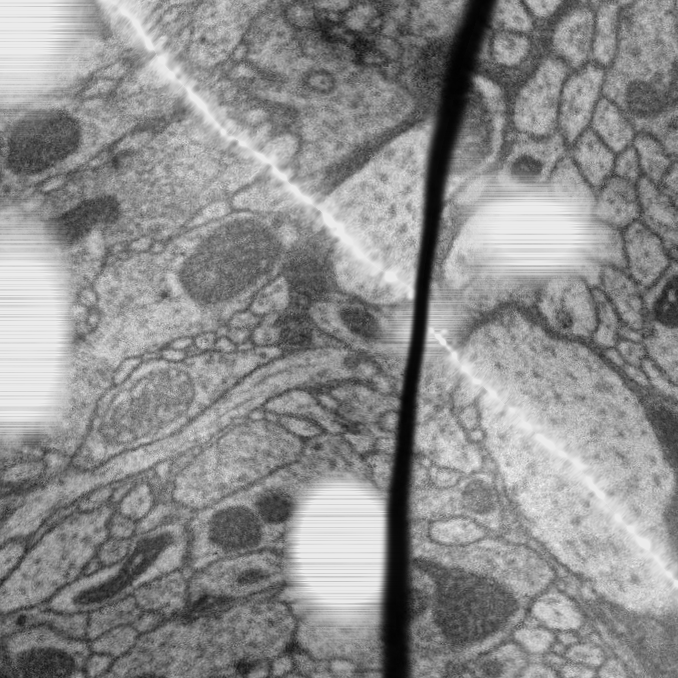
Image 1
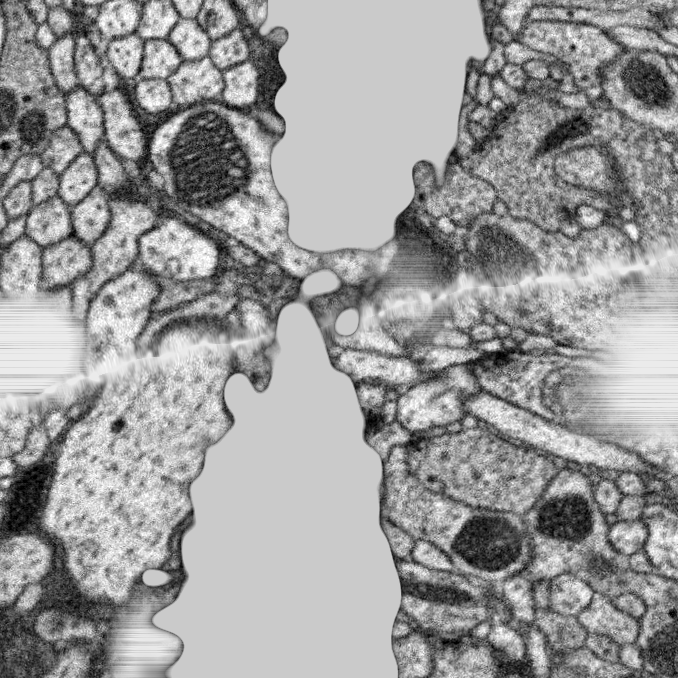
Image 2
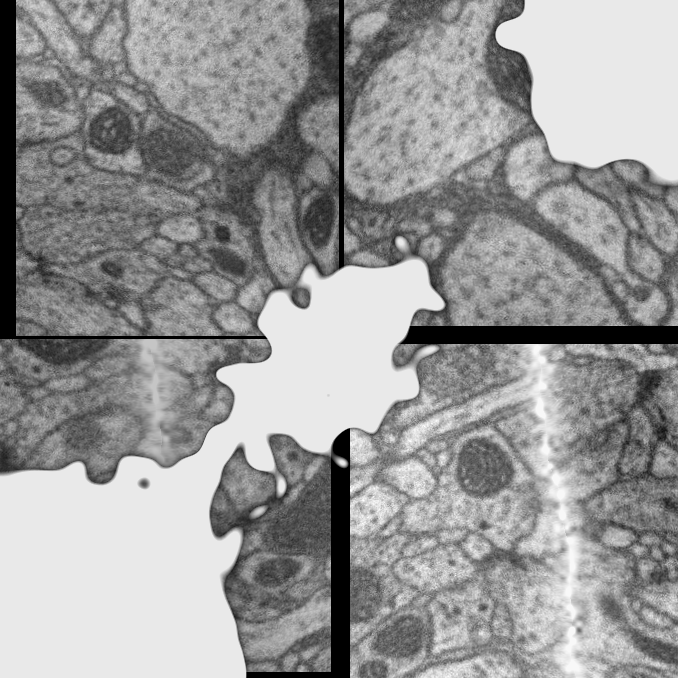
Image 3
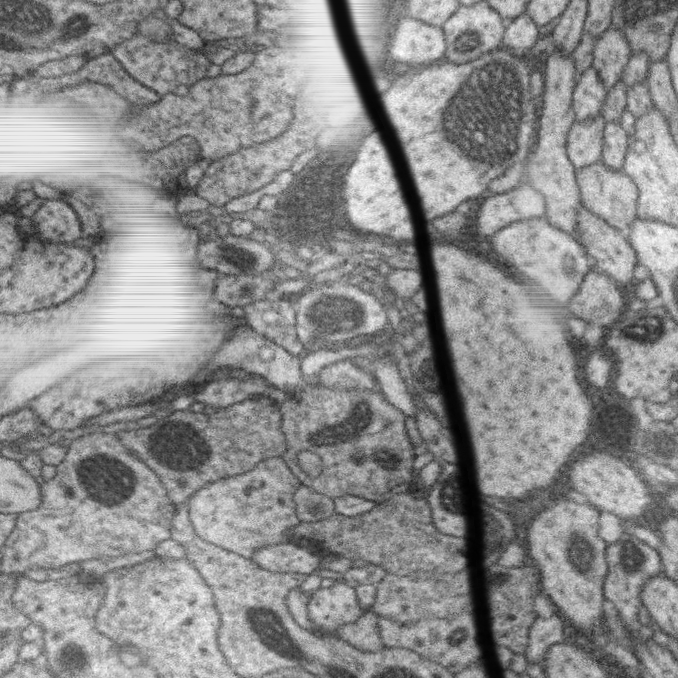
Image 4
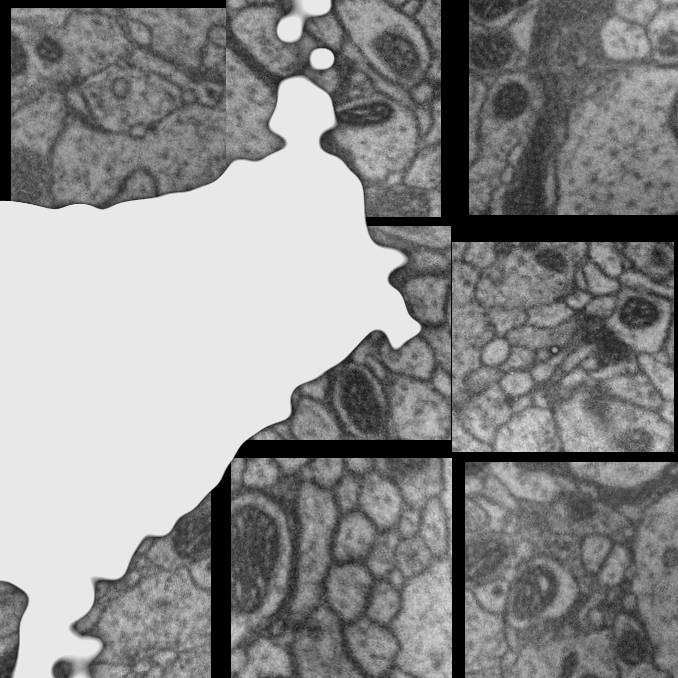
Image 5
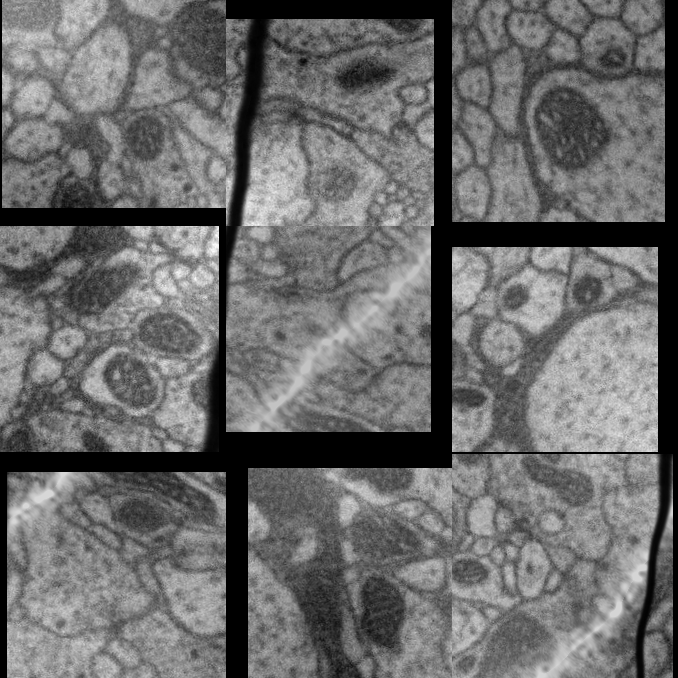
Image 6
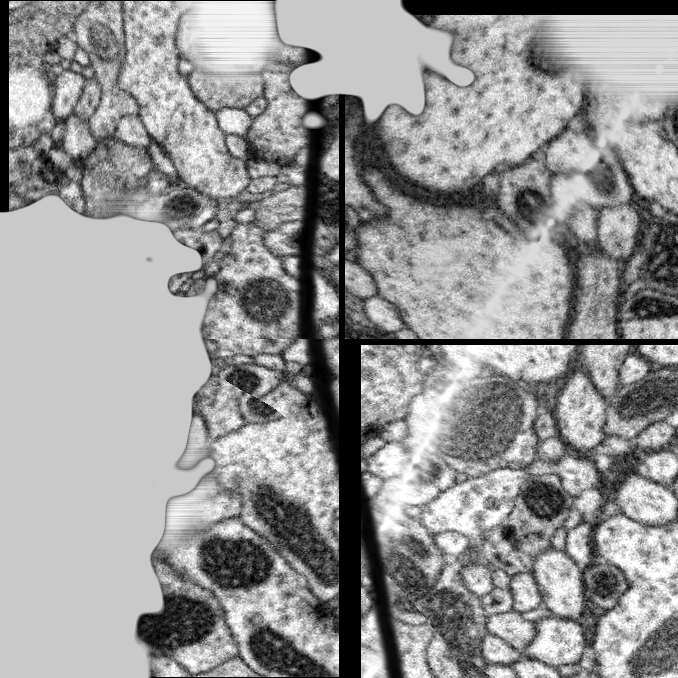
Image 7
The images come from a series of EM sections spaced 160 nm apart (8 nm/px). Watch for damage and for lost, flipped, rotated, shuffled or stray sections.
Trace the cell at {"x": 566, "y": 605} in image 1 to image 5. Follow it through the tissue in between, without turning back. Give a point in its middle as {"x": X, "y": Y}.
{"x": 665, "y": 380}

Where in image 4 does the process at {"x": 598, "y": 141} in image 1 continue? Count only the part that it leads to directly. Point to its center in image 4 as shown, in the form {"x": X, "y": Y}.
{"x": 587, "y": 96}

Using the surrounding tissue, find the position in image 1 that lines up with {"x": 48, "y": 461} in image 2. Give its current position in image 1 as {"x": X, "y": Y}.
{"x": 632, "y": 391}

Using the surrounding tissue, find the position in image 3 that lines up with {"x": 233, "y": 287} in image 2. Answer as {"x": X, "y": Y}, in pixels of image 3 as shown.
{"x": 479, "y": 208}

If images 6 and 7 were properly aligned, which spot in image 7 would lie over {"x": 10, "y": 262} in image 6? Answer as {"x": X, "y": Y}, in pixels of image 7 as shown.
{"x": 439, "y": 205}

